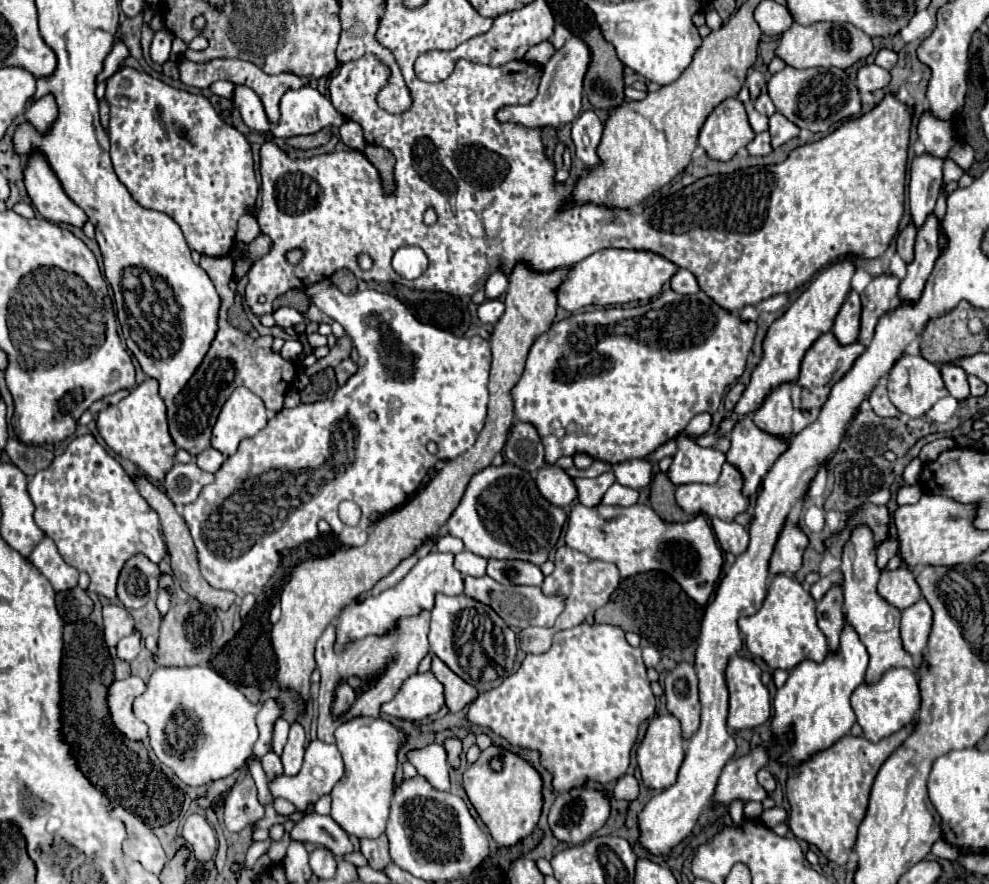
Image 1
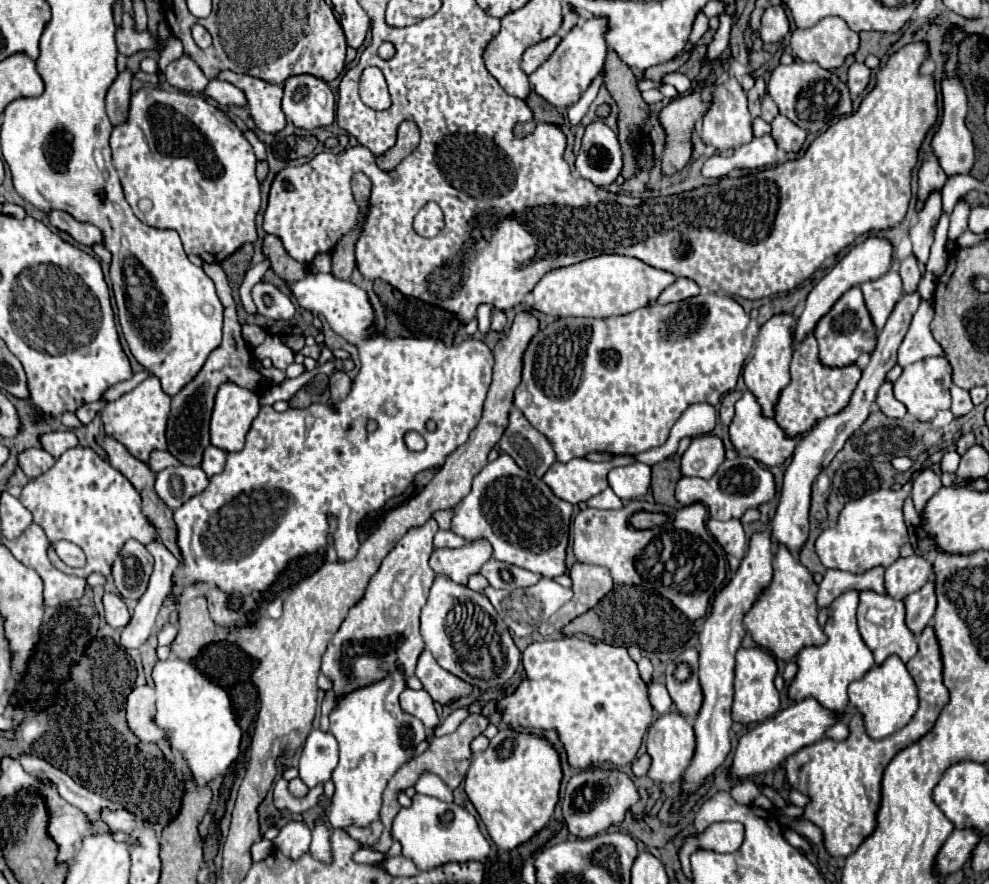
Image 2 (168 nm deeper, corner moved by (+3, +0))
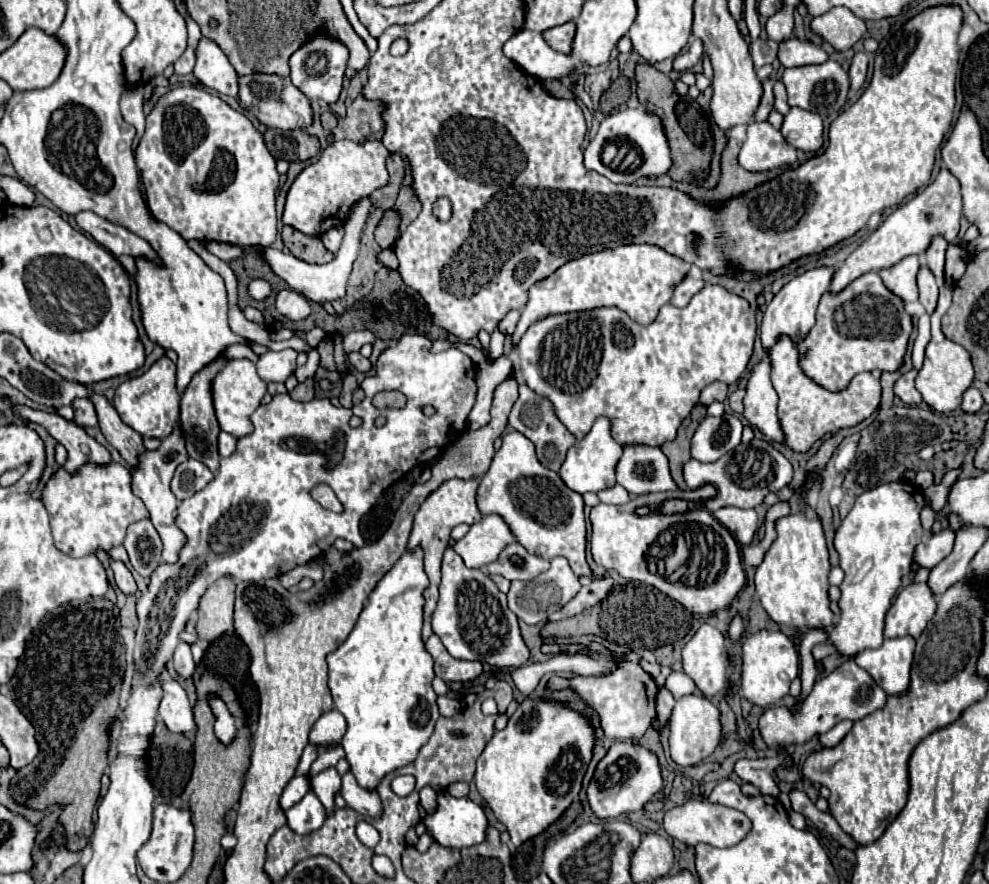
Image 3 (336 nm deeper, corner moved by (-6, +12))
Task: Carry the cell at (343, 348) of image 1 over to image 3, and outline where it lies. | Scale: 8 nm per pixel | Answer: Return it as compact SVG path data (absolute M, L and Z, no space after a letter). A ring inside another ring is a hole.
M350 352L350 354L348 354L348 360L350 360L352 368L356 368L356 370L360 370L360 372L368 372L370 366L372 366L370 360L364 358L360 352Z

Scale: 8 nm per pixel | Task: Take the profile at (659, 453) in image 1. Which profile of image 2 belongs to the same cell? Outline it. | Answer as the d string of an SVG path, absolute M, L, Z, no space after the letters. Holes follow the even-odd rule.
M615 456L611 462L591 462L587 458L573 458L565 464L555 462L543 476L543 482L557 498L577 504L607 488L607 474L611 468L635 461L633 456Z

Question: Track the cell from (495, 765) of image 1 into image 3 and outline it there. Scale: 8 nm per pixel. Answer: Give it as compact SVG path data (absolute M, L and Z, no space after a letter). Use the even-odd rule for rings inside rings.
M530 698L516 708L514 716L508 720L508 726L504 730L494 732L492 740L486 744L484 752L476 760L474 782L486 804L492 808L494 816L510 832L512 842L516 846L532 836L538 836L572 804L572 800L582 788L582 778L592 758L592 746L592 726L584 716L564 708L562 704L550 704Z

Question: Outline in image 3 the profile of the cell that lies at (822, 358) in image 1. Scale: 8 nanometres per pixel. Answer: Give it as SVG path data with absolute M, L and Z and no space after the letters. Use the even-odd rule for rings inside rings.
M790 338L778 340L778 344L768 352L772 362L772 386L780 396L778 418L784 430L784 446L794 452L806 452L818 438L828 436L840 428L856 426L868 418L874 408L880 404L880 372L860 372L848 386L840 392L832 392L816 384L810 376L804 374L800 366L802 354L794 350Z

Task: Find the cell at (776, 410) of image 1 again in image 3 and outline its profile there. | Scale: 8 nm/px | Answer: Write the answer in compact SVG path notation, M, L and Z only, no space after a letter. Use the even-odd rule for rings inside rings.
M814 268L804 272L802 276L796 276L794 280L790 280L768 304L764 318L762 318L762 326L760 326L760 338L762 338L762 348L764 352L770 352L770 348L782 338L788 336L794 346L798 346L806 334L810 332L810 328L814 326L814 314L818 308L818 302L822 298L822 294L828 290L830 280L832 280L834 268Z

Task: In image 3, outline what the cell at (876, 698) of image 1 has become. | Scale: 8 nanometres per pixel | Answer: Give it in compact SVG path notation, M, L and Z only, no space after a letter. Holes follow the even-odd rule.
M910 636L884 640L878 650L860 652L854 662L864 668L872 680L886 692L902 696L910 688L910 668L914 658L914 640Z

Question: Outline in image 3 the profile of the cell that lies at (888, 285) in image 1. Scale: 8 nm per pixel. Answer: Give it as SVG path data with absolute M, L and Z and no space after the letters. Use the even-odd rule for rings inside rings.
M906 256L898 264L880 270L880 278L884 286L896 294L904 304L916 302L918 300L918 286L916 286L916 272L920 268L920 258L918 256Z

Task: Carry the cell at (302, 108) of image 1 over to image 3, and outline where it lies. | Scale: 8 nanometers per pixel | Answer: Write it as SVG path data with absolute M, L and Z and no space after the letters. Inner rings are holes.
M310 40L306 48L300 48L290 56L290 80L292 84L308 98L308 100L322 100L326 104L334 104L340 98L342 92L342 78L344 78L344 68L346 68L348 52L342 48L342 44L334 44L334 40Z

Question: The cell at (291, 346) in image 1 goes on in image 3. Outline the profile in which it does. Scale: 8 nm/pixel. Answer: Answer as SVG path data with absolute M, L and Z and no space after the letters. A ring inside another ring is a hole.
M292 348L280 352L266 352L258 358L256 368L264 382L284 382L296 370L298 352Z

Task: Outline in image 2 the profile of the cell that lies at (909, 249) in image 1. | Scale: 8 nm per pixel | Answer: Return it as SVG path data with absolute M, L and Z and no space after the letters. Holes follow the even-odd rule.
M909 256L901 262L899 274L903 278L903 292L915 292L917 284L919 284L919 278L921 278L921 270L919 270L919 264L913 256Z

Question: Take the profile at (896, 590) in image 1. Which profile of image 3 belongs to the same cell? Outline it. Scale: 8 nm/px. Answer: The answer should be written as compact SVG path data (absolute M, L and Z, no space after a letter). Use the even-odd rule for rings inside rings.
M946 528L946 530L938 532L938 534L930 536L930 538L924 538L914 548L912 562L918 568L932 570L936 564L940 564L952 552L952 546L954 546L954 532L950 528Z

